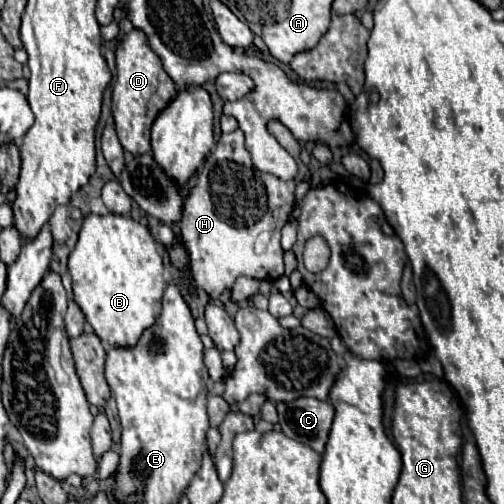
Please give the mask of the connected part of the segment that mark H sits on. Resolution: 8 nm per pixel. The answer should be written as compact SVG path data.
M269 122L267 128L299 164L297 178L282 181L271 174L257 172L245 148L245 134L235 130L221 134L185 204L181 234L191 258L189 270L195 284L215 302L219 302L219 296L229 290L239 276L267 282L283 276L281 226L293 209L295 184L309 178L309 168L299 160L299 142L281 122Z

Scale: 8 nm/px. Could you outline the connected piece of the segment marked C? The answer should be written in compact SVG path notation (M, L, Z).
M297 398L287 404L277 404L277 412L285 436L307 444L319 454L325 452L335 416L335 408L331 402L323 402L317 398Z

